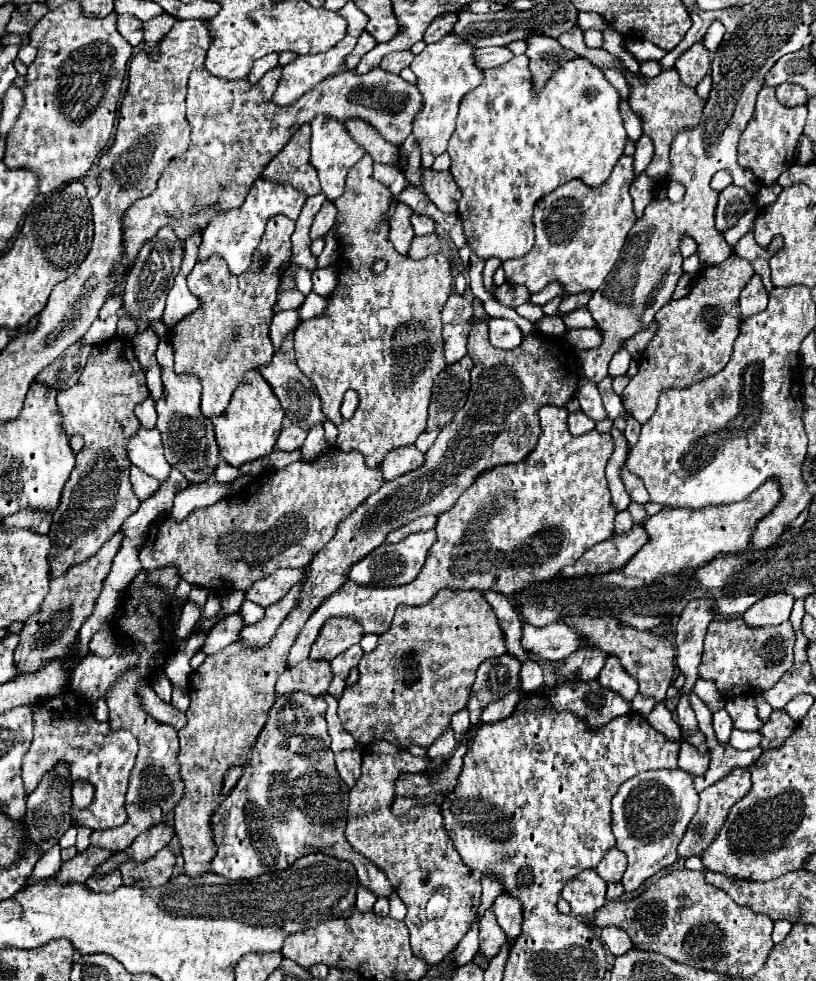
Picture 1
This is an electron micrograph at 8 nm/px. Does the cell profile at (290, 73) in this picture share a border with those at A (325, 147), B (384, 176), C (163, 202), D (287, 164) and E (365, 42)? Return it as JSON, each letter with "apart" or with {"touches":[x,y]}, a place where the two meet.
{"A":"apart","B":"apart","C":{"touches":[304,93]},"D":"apart","E":{"touches":[349,54]}}

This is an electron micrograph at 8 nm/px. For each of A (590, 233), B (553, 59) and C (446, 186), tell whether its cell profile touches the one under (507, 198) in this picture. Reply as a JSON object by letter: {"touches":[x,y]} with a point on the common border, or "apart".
{"A":{"touches":[550,192]},"B":{"touches":[549,76]},"C":{"touches":[458,188]}}

